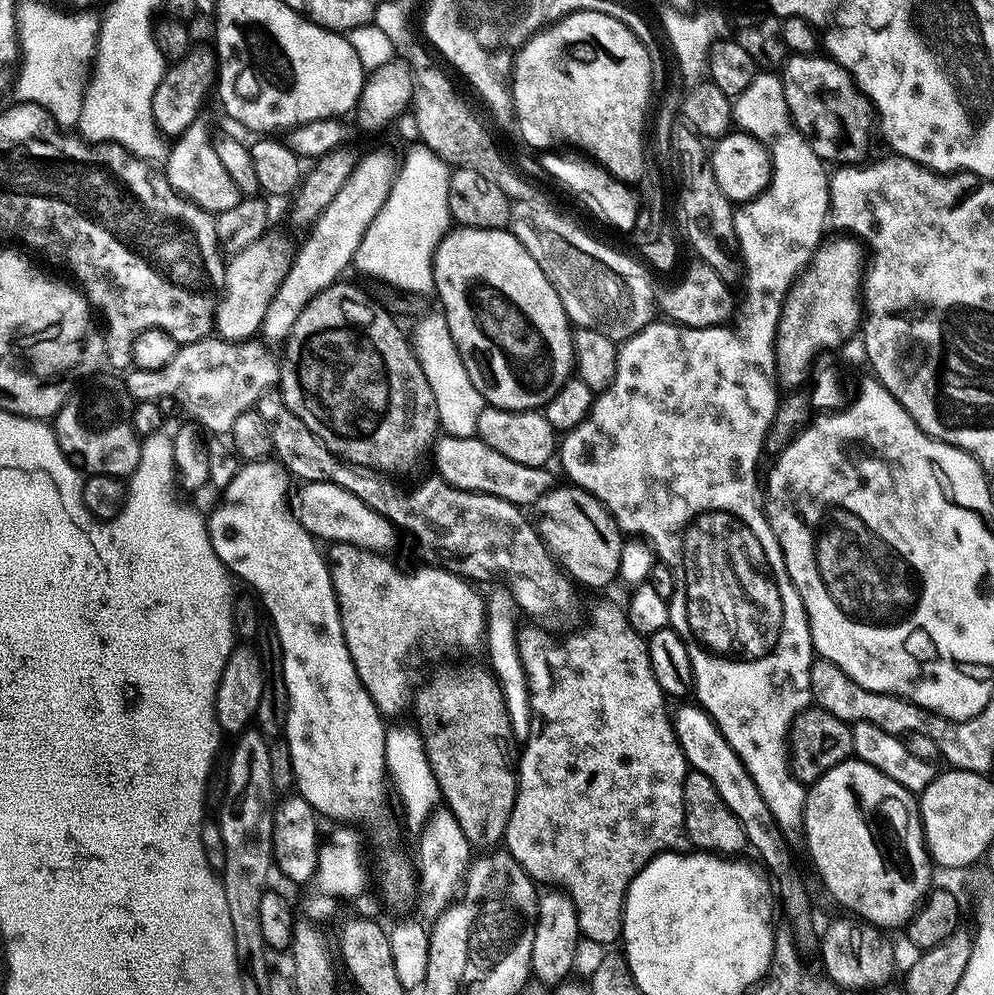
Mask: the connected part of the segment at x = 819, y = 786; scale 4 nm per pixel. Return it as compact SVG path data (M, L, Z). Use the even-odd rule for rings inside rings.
M849 758L826 770L822 778L807 789L804 797L802 837L808 843L808 856L824 883L824 888L857 917L882 930L907 925L921 900L933 887L934 865L924 845L924 828L920 824L920 806L910 790L886 778L866 762Z

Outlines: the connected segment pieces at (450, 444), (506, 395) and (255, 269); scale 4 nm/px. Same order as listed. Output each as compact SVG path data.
M441 435L431 445L432 460L436 463L435 475L450 486L481 492L502 498L511 504L532 506L542 494L546 494L554 487L554 480L547 467L520 465L511 458L498 453L493 447L480 440L478 435L470 438Z
M456 226L444 235L440 245L436 247L432 269L434 270L434 296L440 299L439 307L450 326L450 338L454 338L454 346L458 346L458 354L466 366L466 374L470 374L470 382L474 382L474 386L482 394L485 405L516 412L543 409L548 400L554 398L558 389L573 375L573 325L568 319L566 310L562 306L550 278L546 278L546 274L542 274L542 266L538 266L538 262L534 262L534 258L530 258L530 250L526 250L526 246L522 246L522 242L518 242L518 238L510 230Z
M260 241L233 253L225 263L222 295L217 299L213 316L217 337L228 342L251 339L259 331L266 308L277 292L285 271L285 265L279 264L268 242Z

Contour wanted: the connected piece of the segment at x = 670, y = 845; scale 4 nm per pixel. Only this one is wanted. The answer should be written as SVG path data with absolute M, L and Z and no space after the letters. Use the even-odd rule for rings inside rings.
M600 604L596 608L596 626L590 632L582 632L578 636L572 636L565 644L556 645L550 637L544 632L536 632L533 636L521 635L519 637L519 648L521 662L524 664L525 674L528 675L528 689L531 692L531 711L532 711L532 729L530 730L529 740L523 745L524 753L518 756L518 779L516 782L516 797L514 798L514 810L510 814L510 822L504 831L503 847L518 862L518 866L522 866L522 870L527 874L533 882L539 882L544 886L559 886L567 891L568 896L574 902L576 913L578 914L578 926L580 927L581 937L585 941L593 940L596 944L612 944L621 939L624 934L624 903L626 902L626 894L630 882L634 882L636 875L646 867L655 856L660 856L664 852L679 852L689 847L690 841L684 830L684 779L688 777L690 765L685 760L680 743L676 741L676 731L672 729L670 719L669 701L666 699L666 693L658 686L658 678L654 678L654 670L650 662L650 654L648 653L648 642L645 637L634 630L634 626L628 621L628 613L623 607L615 608L612 604Z

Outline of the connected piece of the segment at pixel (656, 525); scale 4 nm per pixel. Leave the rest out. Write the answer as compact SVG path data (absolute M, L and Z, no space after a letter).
M760 70L757 71L754 82L750 82L750 86L746 86L746 90L742 90L742 94L738 94L732 101L732 118L735 127L741 132L748 132L755 140L763 140L770 142L770 151L772 153L772 180L768 183L767 188L760 193L759 196L752 200L741 203L734 211L734 230L736 237L740 243L740 258L742 261L742 281L744 280L744 301L739 301L738 307L734 312L734 321L736 325L733 328L729 326L708 327L708 328L690 328L682 324L674 324L671 322L653 322L647 324L646 327L638 334L634 334L629 340L623 341L619 345L616 354L616 369L614 376L610 382L610 386L605 392L599 393L592 401L592 409L584 415L584 420L578 422L572 428L567 429L563 433L562 439L558 444L558 461L564 467L564 472L569 476L571 483L577 488L586 490L600 503L601 506L609 512L616 520L616 525L620 527L621 533L627 534L632 538L643 538L650 545L653 553L658 557L659 563L664 564L672 571L672 575L677 578L683 578L686 574L686 548L680 548L682 542L678 536L672 536L680 530L680 526L694 514L700 512L704 508L726 508L728 512L742 516L742 514L754 514L754 518L762 520L762 526L756 530L756 534L765 534L764 550L766 550L767 562L771 572L775 575L776 581L782 581L786 578L786 562L784 555L780 549L780 543L776 541L770 532L770 522L765 518L764 506L762 503L762 484L756 481L756 467L760 464L760 456L764 452L764 439L766 438L766 430L770 426L770 422L774 418L774 410L776 409L776 401L778 399L778 377L776 374L776 331L780 322L780 316L784 310L784 300L788 297L793 285L800 279L800 273L807 268L812 260L812 256L820 247L824 236L824 224L829 223L830 213L828 211L828 182L830 179L829 169L826 167L825 161L818 158L818 154L814 154L814 150L810 146L810 142L804 137L792 123L792 115L786 106L786 98L784 97L784 81L775 71Z

